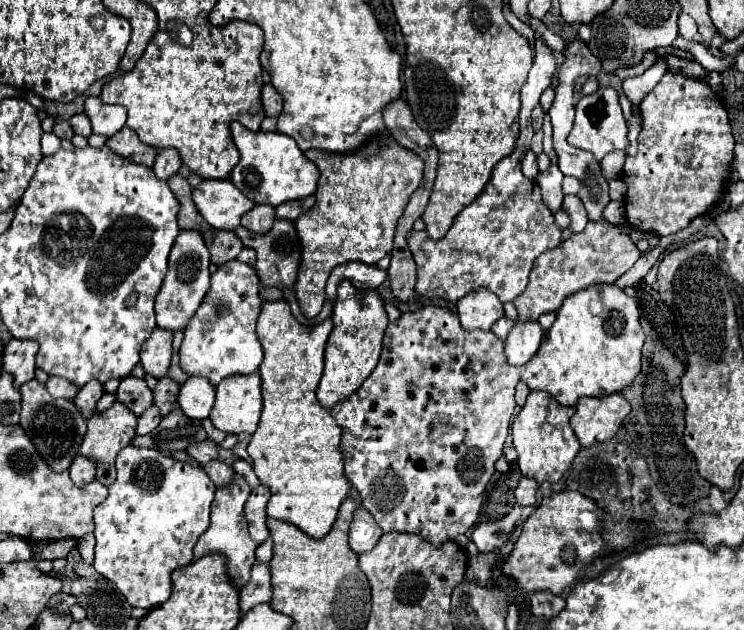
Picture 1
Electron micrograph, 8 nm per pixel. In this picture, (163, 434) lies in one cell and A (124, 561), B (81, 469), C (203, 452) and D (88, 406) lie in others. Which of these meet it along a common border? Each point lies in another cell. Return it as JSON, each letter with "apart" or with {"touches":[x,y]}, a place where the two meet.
{"A":{"touches":[151,448]},"B":"apart","C":{"touches":[195,442]},"D":"apart"}

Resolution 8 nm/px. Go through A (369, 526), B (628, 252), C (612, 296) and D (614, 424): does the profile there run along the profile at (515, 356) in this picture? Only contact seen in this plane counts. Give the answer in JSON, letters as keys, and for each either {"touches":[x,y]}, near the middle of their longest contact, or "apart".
{"A":"apart","B":{"touches":[526,322]},"C":{"touches":[536,352]},"D":"apart"}

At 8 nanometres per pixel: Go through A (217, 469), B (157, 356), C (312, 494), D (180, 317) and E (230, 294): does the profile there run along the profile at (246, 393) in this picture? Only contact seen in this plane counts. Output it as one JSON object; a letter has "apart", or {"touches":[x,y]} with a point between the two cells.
{"A":"apart","B":"apart","C":{"touches":[261,402]},"D":"apart","E":{"touches":[235,374]}}

